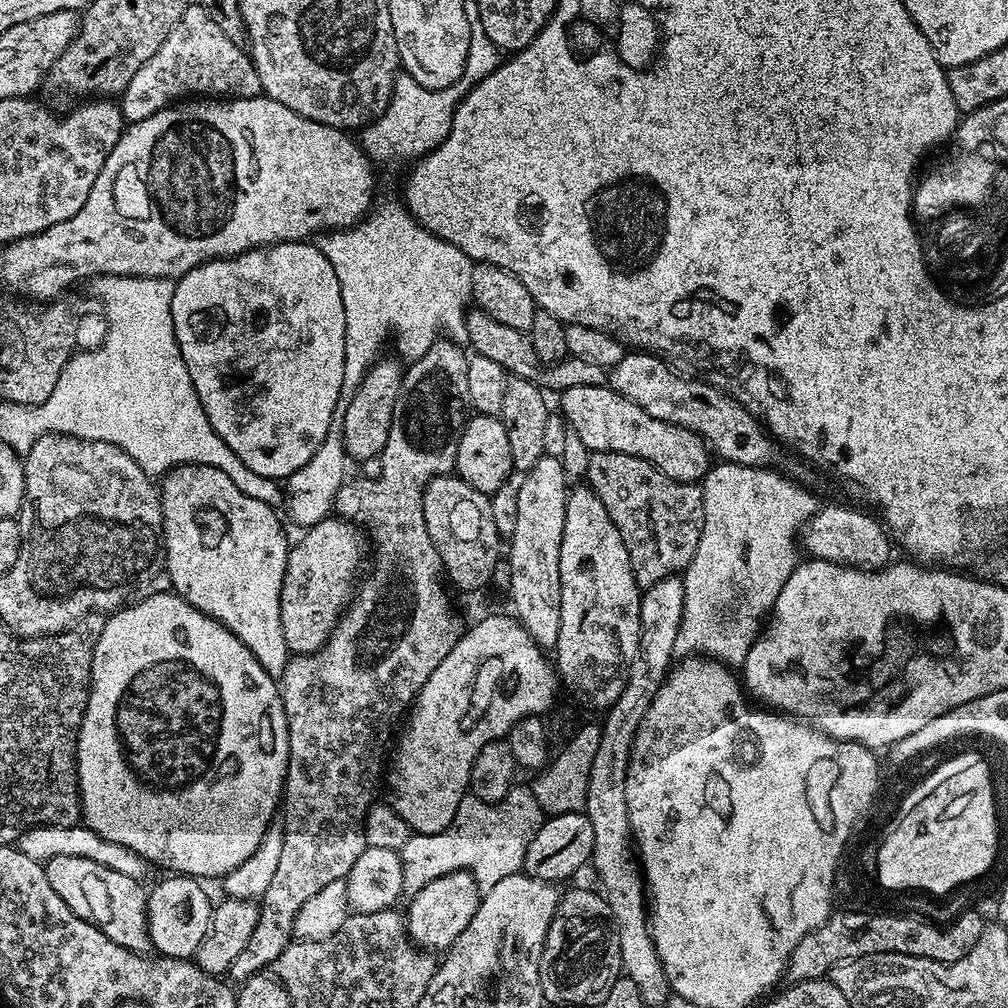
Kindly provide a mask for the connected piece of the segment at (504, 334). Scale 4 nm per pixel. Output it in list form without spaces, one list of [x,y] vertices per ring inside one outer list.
[[[472,306],[467,309],[462,332],[463,335],[468,335],[468,340],[472,343],[471,351],[475,355],[491,358],[494,362],[498,362],[498,366],[508,371],[509,377],[533,381],[549,393],[559,394],[570,386],[598,386],[605,383],[605,368],[594,366],[594,362],[582,362],[582,358],[577,356],[569,356],[566,360],[542,367],[528,332],[514,330],[514,326],[506,326],[503,322],[498,322],[498,318],[490,318],[490,314],[486,314],[481,308]]]

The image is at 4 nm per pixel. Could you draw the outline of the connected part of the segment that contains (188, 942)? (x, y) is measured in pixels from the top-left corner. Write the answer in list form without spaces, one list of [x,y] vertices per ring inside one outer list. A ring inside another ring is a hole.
[[[172,874],[149,891],[147,906],[148,936],[159,954],[176,959],[191,959],[201,945],[212,917],[212,901],[197,877]]]

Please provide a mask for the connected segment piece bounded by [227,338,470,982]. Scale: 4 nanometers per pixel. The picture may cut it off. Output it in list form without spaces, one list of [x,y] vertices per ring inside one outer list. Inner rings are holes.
[[[437,338],[430,350],[426,350],[422,358],[411,361],[403,373],[390,434],[379,455],[381,477],[377,480],[349,479],[337,492],[335,515],[363,529],[376,557],[372,560],[372,573],[359,581],[354,599],[340,613],[340,621],[328,641],[317,652],[293,655],[278,678],[288,723],[288,773],[284,775],[282,793],[282,855],[270,887],[258,901],[260,913],[254,934],[250,934],[250,942],[246,942],[238,958],[234,958],[227,973],[236,982],[271,969],[278,954],[293,943],[294,918],[298,918],[302,905],[318,894],[318,890],[330,886],[330,882],[347,878],[354,862],[364,853],[364,819],[368,809],[377,803],[376,791],[382,788],[382,773],[386,768],[384,747],[392,736],[392,727],[401,723],[426,678],[430,678],[438,662],[454,650],[462,635],[460,616],[452,609],[452,600],[444,589],[446,576],[422,514],[425,486],[436,476],[447,476],[455,469],[458,442],[470,416],[466,383],[468,356],[454,341],[444,339]]]

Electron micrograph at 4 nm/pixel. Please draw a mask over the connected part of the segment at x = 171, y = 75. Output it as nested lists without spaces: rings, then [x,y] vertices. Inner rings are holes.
[[[198,2],[189,3],[182,18],[178,18],[174,30],[166,34],[166,42],[158,46],[154,58],[145,62],[142,70],[130,78],[130,86],[126,86],[118,100],[120,113],[128,124],[137,124],[173,102],[191,97],[188,96],[191,92],[196,98],[242,100],[261,95],[251,55],[241,45],[226,38],[218,22],[214,22],[214,18],[210,18],[210,14],[206,14]]]

